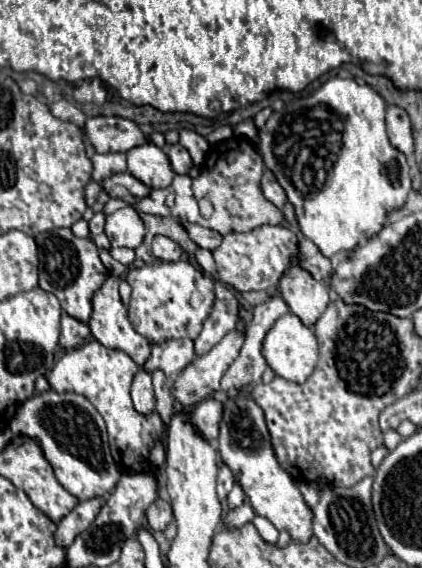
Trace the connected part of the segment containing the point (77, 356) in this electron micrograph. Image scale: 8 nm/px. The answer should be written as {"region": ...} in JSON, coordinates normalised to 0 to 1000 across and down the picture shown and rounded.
{"region":[[[227,599],[182,611],[168,625],[164,618],[130,639],[126,653],[116,657],[116,674],[126,688],[178,688],[187,695],[206,695],[216,710],[225,710],[230,724],[244,731],[254,745],[263,798],[273,808],[306,808],[306,829],[339,829],[344,808],[353,801],[358,783],[391,769],[391,752],[372,727],[344,734],[329,731],[310,706],[310,674],[325,660],[325,639],[282,614],[258,614]]]}

